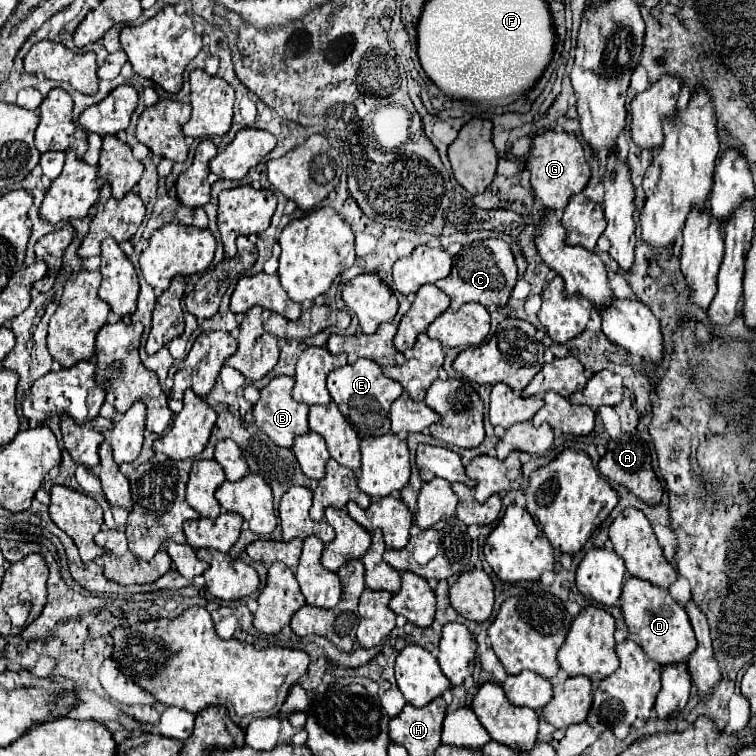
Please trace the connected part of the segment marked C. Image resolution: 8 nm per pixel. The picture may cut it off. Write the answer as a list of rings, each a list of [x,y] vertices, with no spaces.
[[[483,239],[467,245],[453,261],[453,271],[445,279],[439,279],[435,285],[445,291],[451,299],[451,309],[457,311],[469,301],[477,301],[485,307],[489,305],[507,305],[509,295],[517,281],[517,265],[509,245],[501,239]]]

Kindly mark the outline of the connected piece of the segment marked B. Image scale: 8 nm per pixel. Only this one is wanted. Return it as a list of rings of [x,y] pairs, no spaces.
[[[275,377],[263,387],[259,401],[255,403],[255,423],[265,431],[279,447],[291,447],[297,435],[309,431],[305,403],[297,403],[291,397],[293,379]]]

